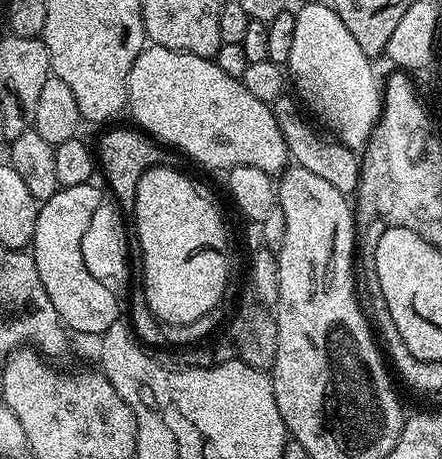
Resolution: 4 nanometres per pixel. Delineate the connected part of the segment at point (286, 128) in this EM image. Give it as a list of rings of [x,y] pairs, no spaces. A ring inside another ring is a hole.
[[[283,94],[270,104],[274,118],[278,122],[278,130],[288,147],[289,157],[299,167],[310,170],[310,174],[318,174],[318,178],[330,182],[330,186],[334,186],[334,190],[345,194],[355,193],[358,182],[360,181],[361,157],[353,149],[340,143],[339,140],[329,138],[327,135],[324,135],[325,137],[319,136],[304,121],[305,113],[302,111],[301,105],[295,99],[292,101],[289,96],[288,94]],[[299,107],[302,113],[300,113]]]

